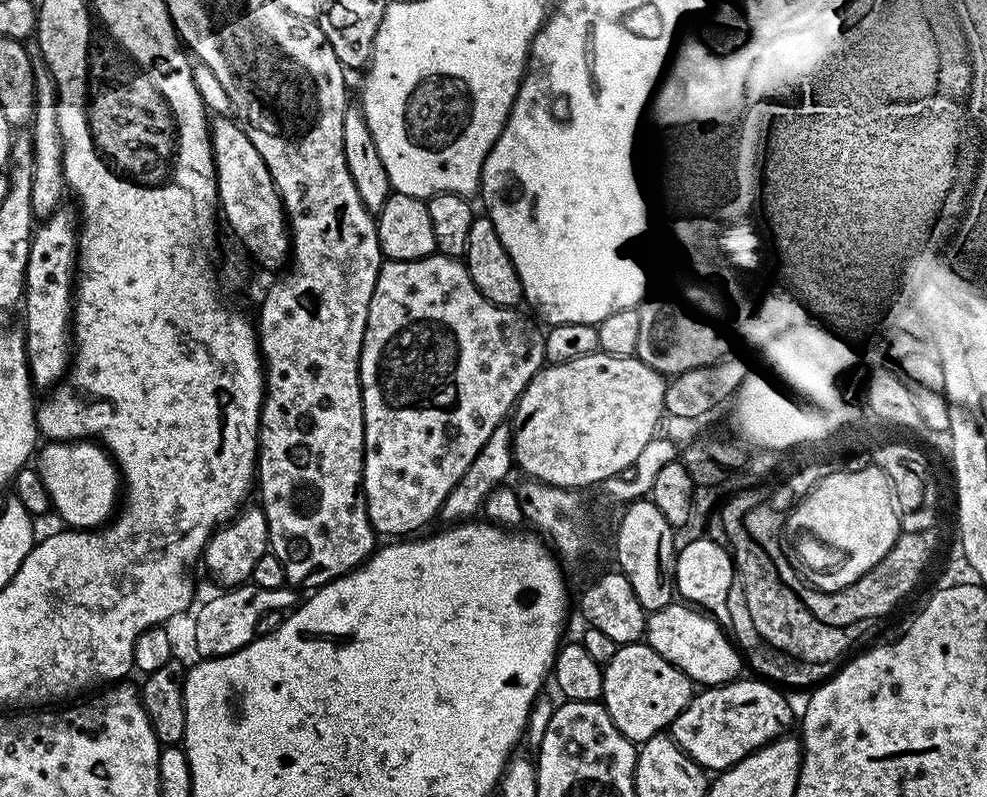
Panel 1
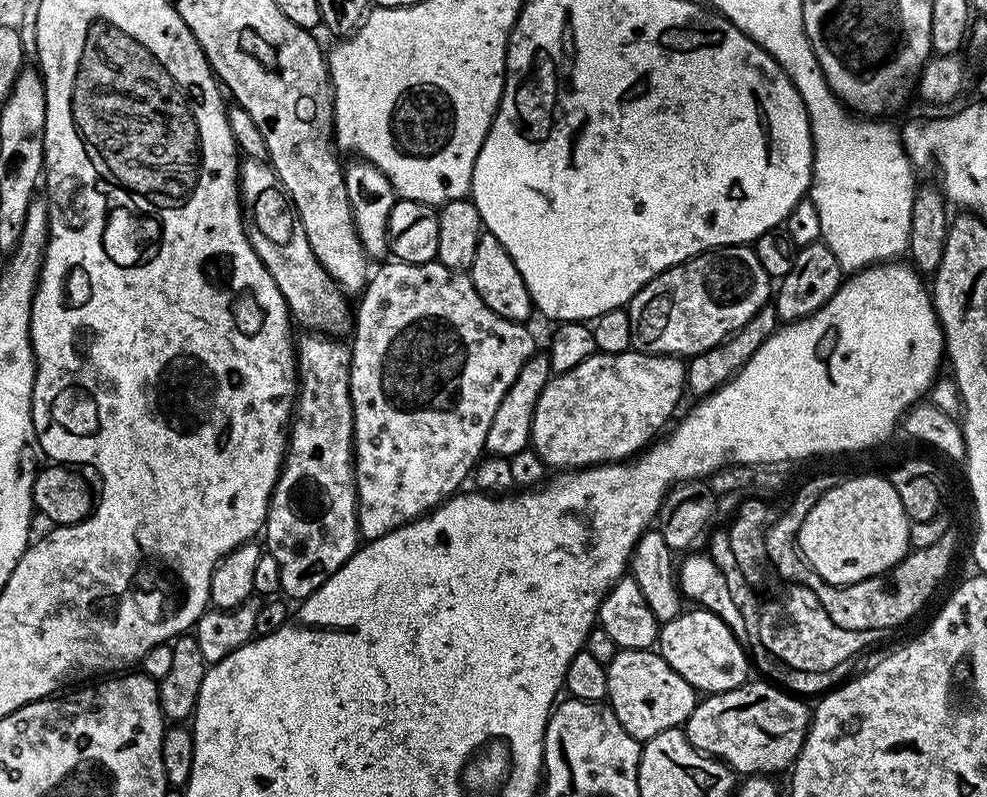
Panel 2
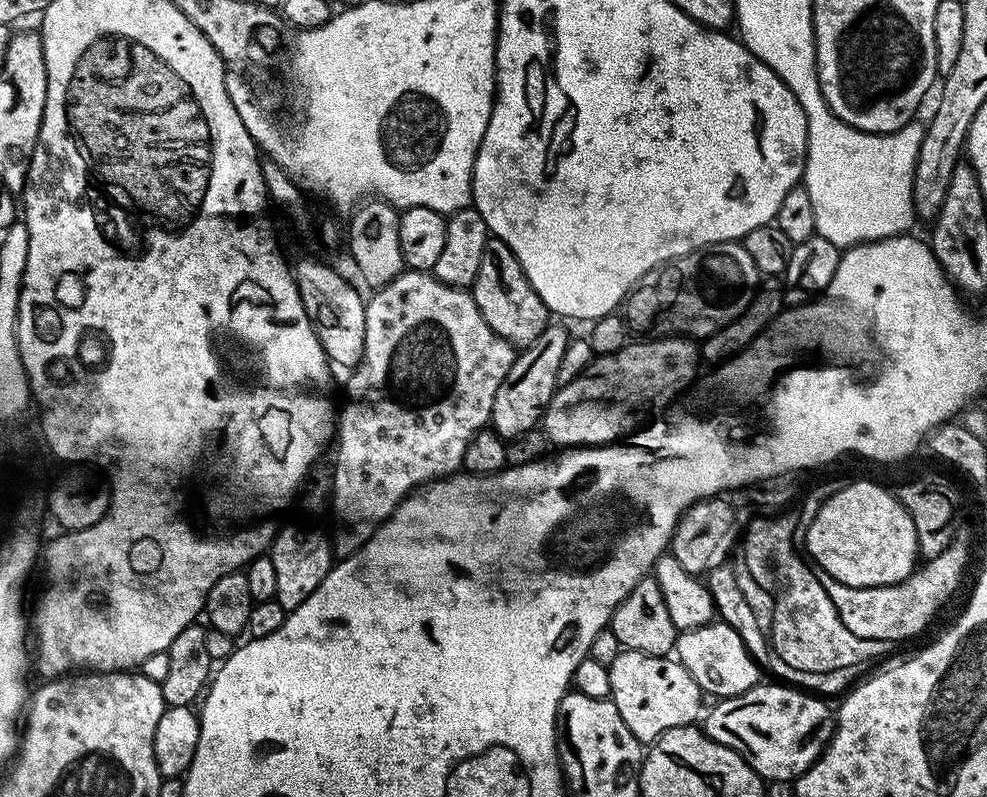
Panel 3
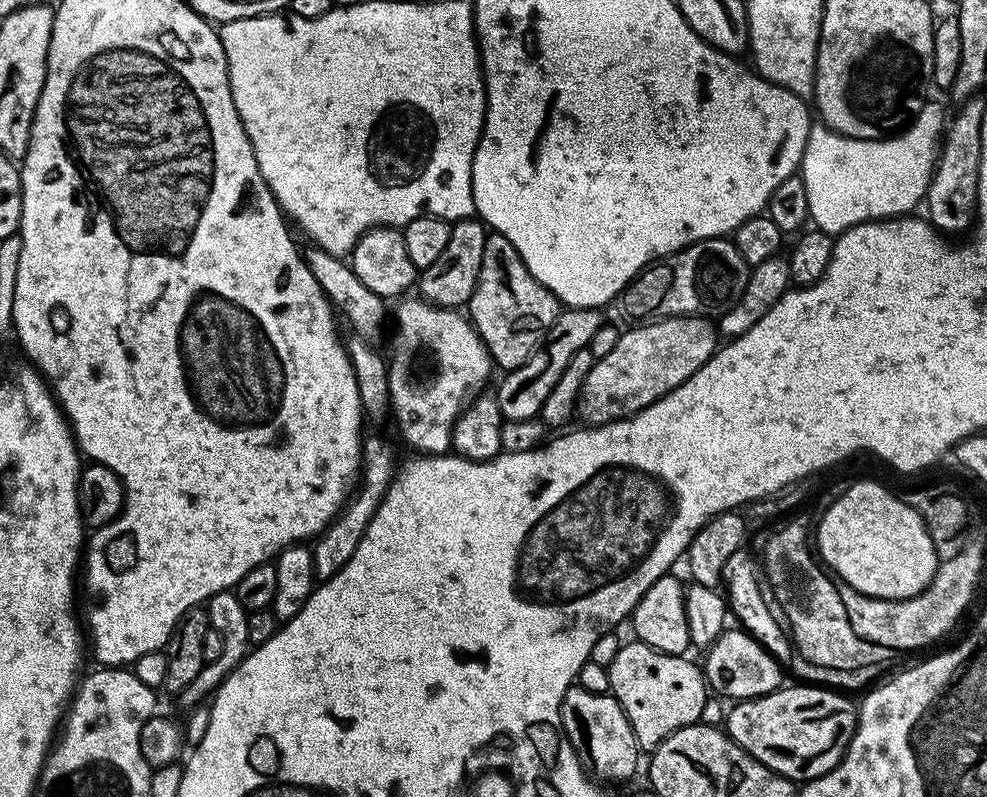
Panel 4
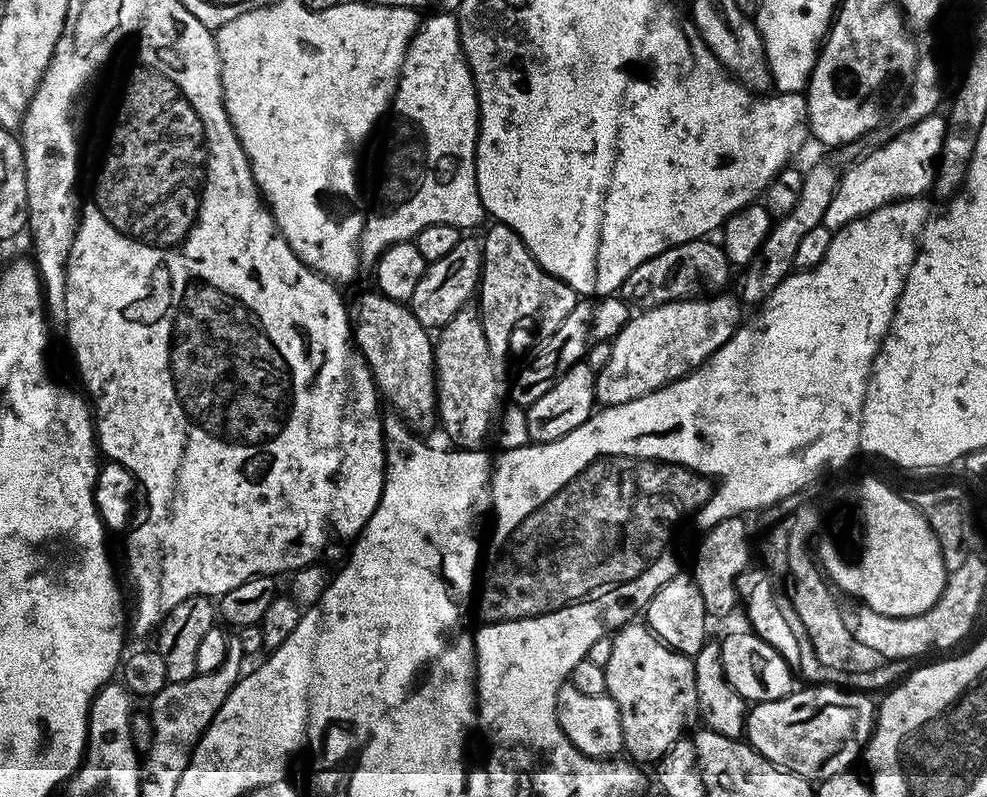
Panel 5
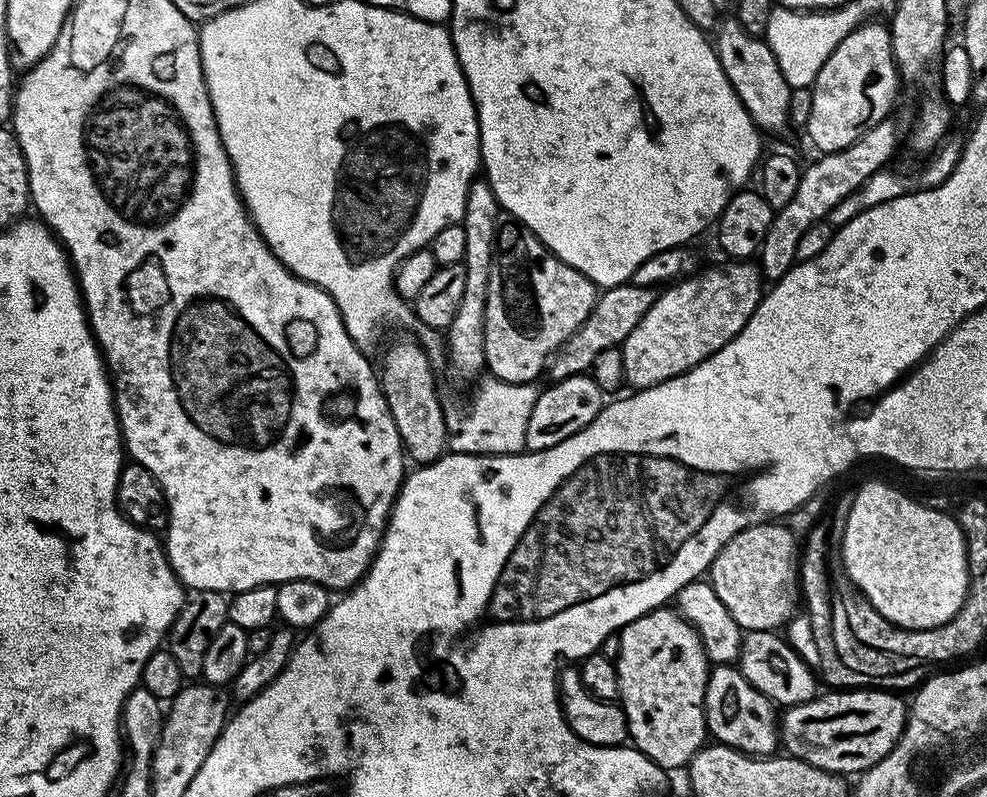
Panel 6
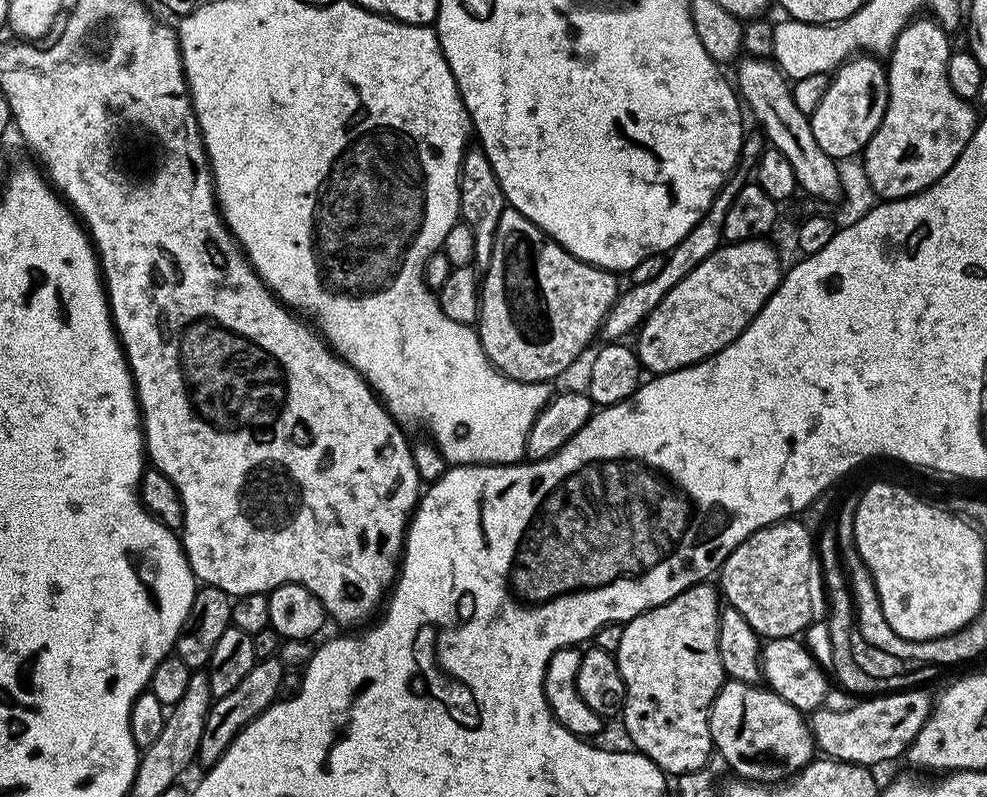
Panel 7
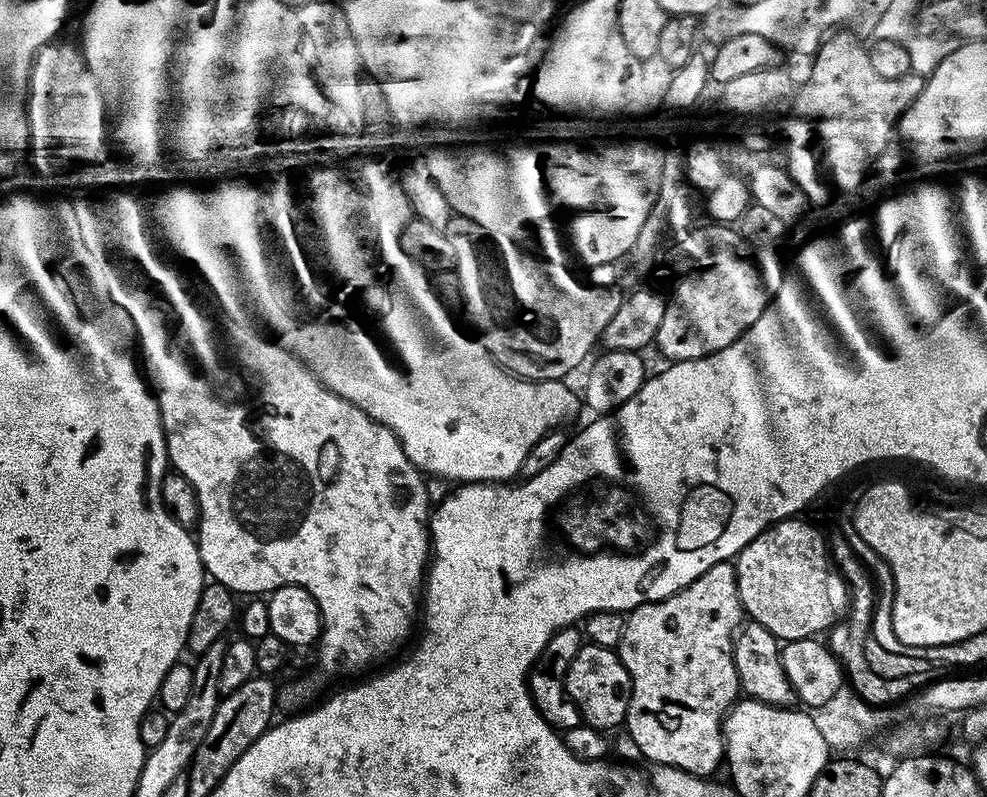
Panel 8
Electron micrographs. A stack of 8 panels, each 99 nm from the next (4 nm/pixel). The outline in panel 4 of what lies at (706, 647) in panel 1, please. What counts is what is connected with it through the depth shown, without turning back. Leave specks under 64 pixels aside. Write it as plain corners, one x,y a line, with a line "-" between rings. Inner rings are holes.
725,630
706,649
708,656
702,663
702,671
707,684
713,693
721,692
729,696
732,702
752,700
756,696
768,695
781,687
780,669
782,664
771,655
756,636
747,631
731,632

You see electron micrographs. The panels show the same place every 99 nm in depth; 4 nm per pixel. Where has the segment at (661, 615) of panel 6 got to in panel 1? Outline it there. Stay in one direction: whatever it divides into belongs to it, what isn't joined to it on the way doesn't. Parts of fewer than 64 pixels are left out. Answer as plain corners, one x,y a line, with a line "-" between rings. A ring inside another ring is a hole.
647,642
619,645
614,658
610,658
603,669
604,709
618,730
633,742
643,742
663,733
691,703
694,695
693,681
686,673
666,662
666,658
662,658
662,654
655,652

